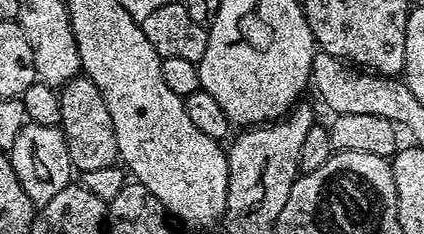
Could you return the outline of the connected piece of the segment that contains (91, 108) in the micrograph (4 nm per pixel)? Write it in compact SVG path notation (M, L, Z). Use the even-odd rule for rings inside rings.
M79 75L70 80L60 90L62 105L61 130L66 137L67 149L73 168L80 173L113 166L118 159L117 137L114 135L113 121L102 100L101 91L92 79Z

